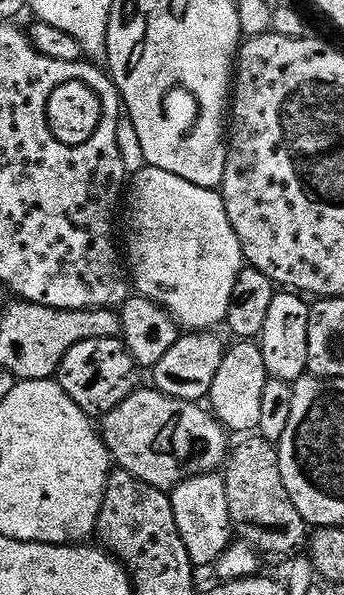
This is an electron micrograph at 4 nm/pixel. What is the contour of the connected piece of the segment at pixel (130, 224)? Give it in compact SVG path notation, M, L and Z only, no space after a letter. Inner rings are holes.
M144 165L143 170L134 171L133 177L129 182L129 189L125 194L127 207L121 210L121 242L125 247L125 266L129 271L129 282L133 287L134 293L140 298L148 298L150 302L158 304L162 310L170 314L175 325L187 332L211 332L216 328L222 327L227 320L229 312L229 300L233 296L233 284L237 284L237 276L245 268L243 257L243 245L239 243L237 232L233 232L233 224L225 212L223 195L219 190L209 188L197 188L197 184L189 184L189 180L181 180L181 176L173 176L173 172L161 172L161 168L153 168Z

